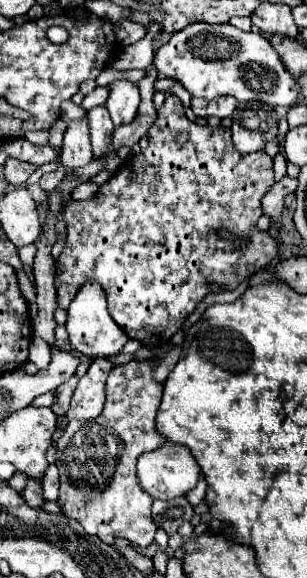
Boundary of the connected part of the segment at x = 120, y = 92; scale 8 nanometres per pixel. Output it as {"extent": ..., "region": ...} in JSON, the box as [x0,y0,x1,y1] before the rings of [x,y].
{"extent":[107,82,139,126],"region":[[[113,82],[109,86],[111,94],[107,100],[107,108],[115,126],[129,124],[137,116],[139,106],[139,90],[133,82]]]}

